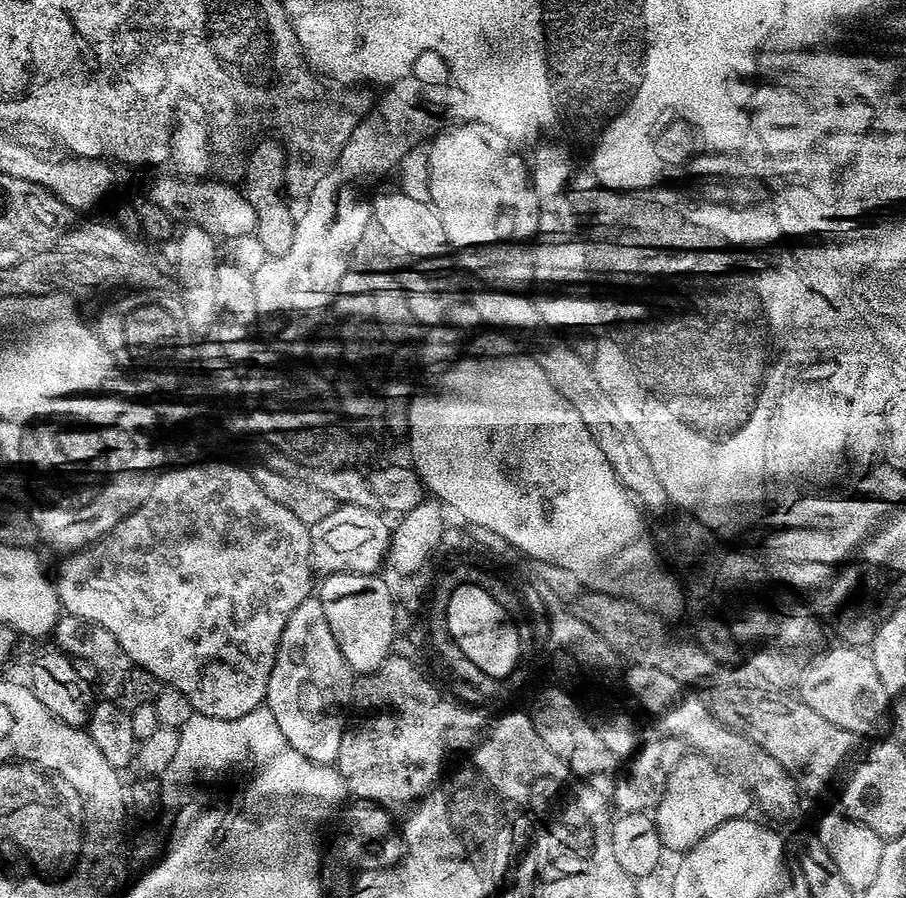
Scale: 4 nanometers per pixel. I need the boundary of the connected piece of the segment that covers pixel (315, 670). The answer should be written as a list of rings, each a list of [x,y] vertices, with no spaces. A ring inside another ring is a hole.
[[[316,598],[302,602],[302,606],[298,606],[298,610],[290,614],[286,630],[282,630],[274,670],[270,670],[270,686],[266,701],[266,707],[274,714],[274,722],[278,722],[282,734],[286,734],[286,742],[290,742],[290,746],[294,746],[298,754],[310,758],[310,762],[335,765],[338,746],[342,746],[342,734],[346,727],[344,707],[349,707],[353,691],[353,670],[346,662],[346,658],[342,658],[342,650],[338,650],[334,634],[330,634],[330,622],[326,622],[324,607]]]

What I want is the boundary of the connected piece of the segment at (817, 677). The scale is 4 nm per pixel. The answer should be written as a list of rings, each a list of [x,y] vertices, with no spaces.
[[[832,648],[829,652],[822,652],[799,677],[798,699],[810,706],[810,710],[822,714],[826,722],[842,730],[856,732],[865,738],[880,734],[875,732],[882,731],[888,720],[890,724],[890,697],[886,686],[882,686],[882,678],[878,678],[871,655],[867,651],[859,652],[856,648]]]

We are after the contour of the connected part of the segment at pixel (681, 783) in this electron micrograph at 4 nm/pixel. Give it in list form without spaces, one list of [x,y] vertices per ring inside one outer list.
[[[685,754],[666,782],[665,792],[654,809],[654,819],[665,849],[683,854],[727,820],[747,817],[751,808],[754,808],[752,795],[737,780],[731,780],[705,756]]]

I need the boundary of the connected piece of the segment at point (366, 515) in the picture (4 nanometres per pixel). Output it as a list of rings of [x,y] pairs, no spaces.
[[[340,504],[334,510],[334,514],[330,514],[330,518],[322,518],[322,522],[311,525],[310,558],[313,573],[321,577],[343,572],[367,576],[379,573],[379,568],[384,568],[386,564],[390,539],[390,524],[383,518],[385,519],[374,508]]]

